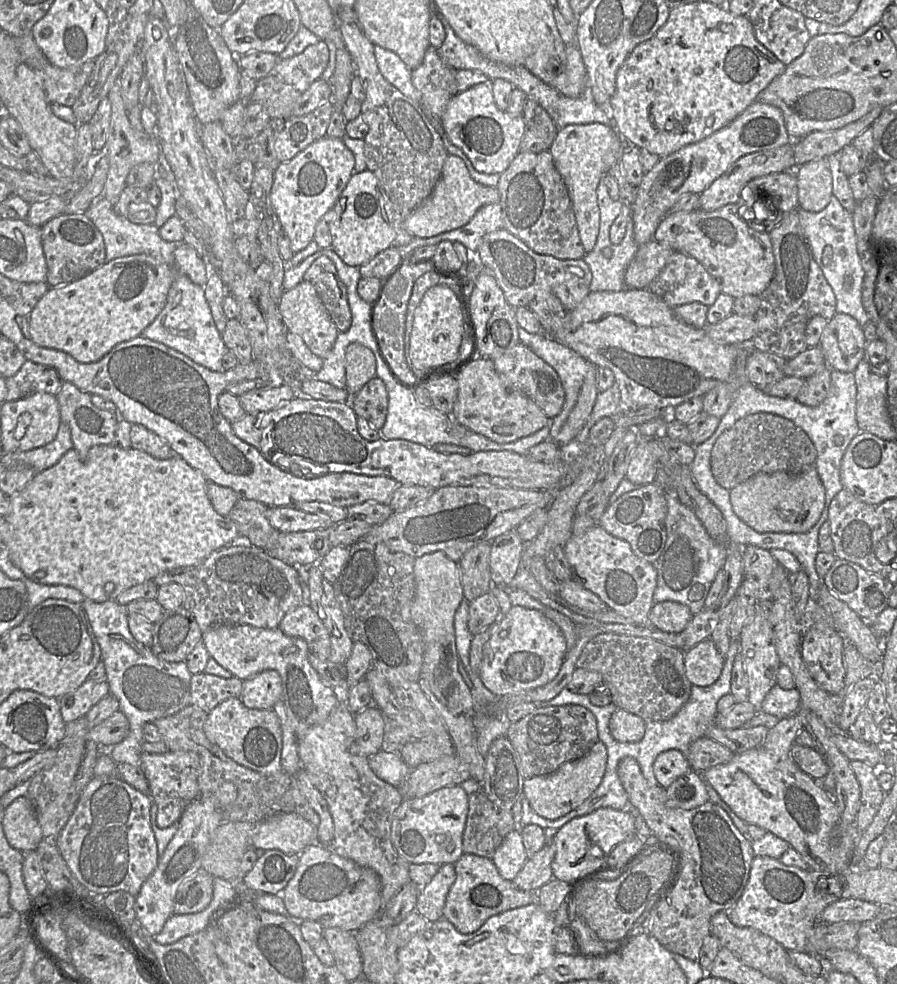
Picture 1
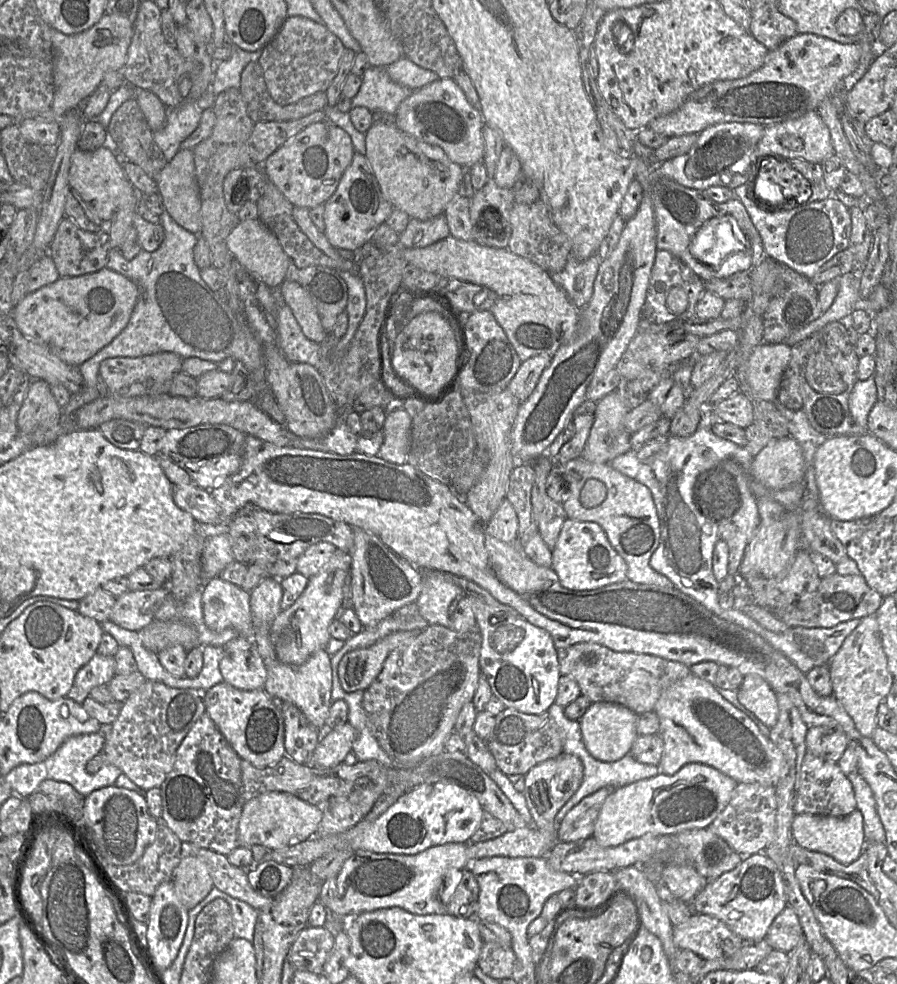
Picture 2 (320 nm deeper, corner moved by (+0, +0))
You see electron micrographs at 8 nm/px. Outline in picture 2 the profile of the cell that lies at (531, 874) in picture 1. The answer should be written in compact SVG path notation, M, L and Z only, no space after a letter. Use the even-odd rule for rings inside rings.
M603 787L575 805L557 825L558 841L569 843L591 837L601 807L612 791Z

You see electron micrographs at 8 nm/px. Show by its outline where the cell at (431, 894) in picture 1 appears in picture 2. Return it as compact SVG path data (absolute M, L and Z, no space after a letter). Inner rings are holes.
M461 871L461 878L455 888L452 897L444 905L446 914L458 918L474 918L478 908L479 885L470 871Z

